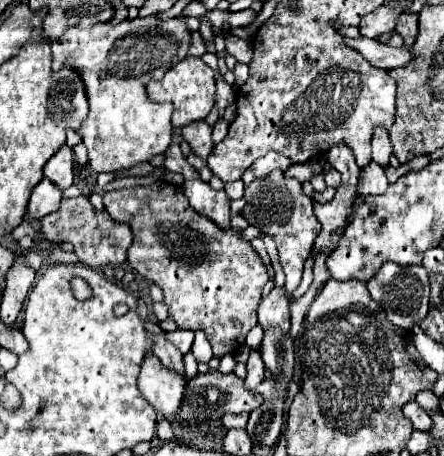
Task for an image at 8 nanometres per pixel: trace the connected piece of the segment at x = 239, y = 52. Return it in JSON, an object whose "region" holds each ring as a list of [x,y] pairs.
{"region":[[[227,35],[225,37],[225,45],[227,45],[227,53],[233,55],[237,59],[237,63],[245,63],[245,65],[251,63],[253,51],[251,51],[251,43],[249,41],[243,41],[243,39]]]}

